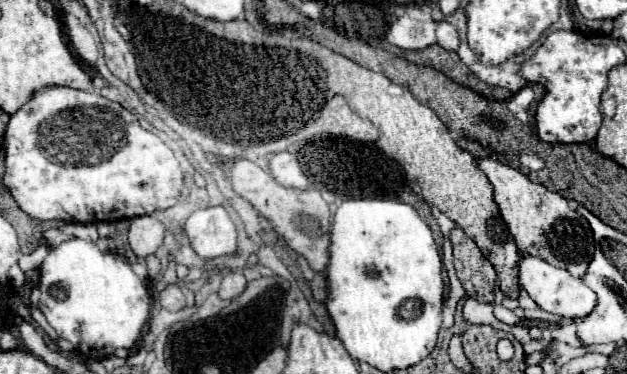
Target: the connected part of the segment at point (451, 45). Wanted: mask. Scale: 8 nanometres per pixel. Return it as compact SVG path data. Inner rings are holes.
M448 21L438 23L436 39L438 39L438 45L442 45L446 51L456 51L458 49L458 33Z

